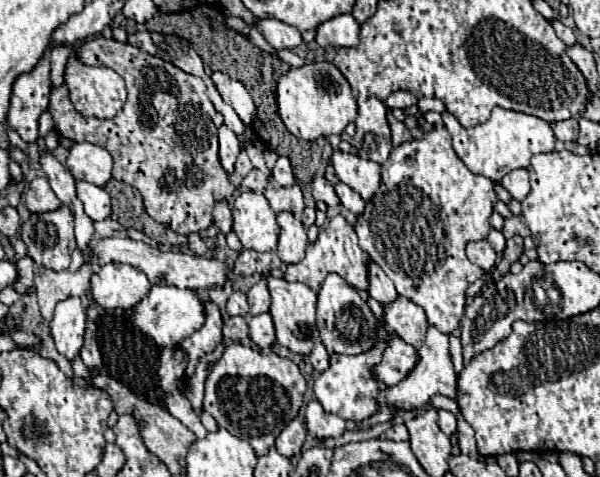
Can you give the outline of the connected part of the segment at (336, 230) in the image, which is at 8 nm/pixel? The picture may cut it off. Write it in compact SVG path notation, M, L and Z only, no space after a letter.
M339 214L335 218L329 220L327 228L323 228L317 236L317 240L313 244L307 244L307 254L301 262L297 264L287 264L285 268L285 280L287 282L303 282L309 288L313 288L315 292L321 288L325 276L329 272L337 272L339 276L343 276L353 288L357 290L367 290L369 288L369 280L367 280L367 266L369 266L371 258L365 250L359 248L357 244L357 234L355 228Z

